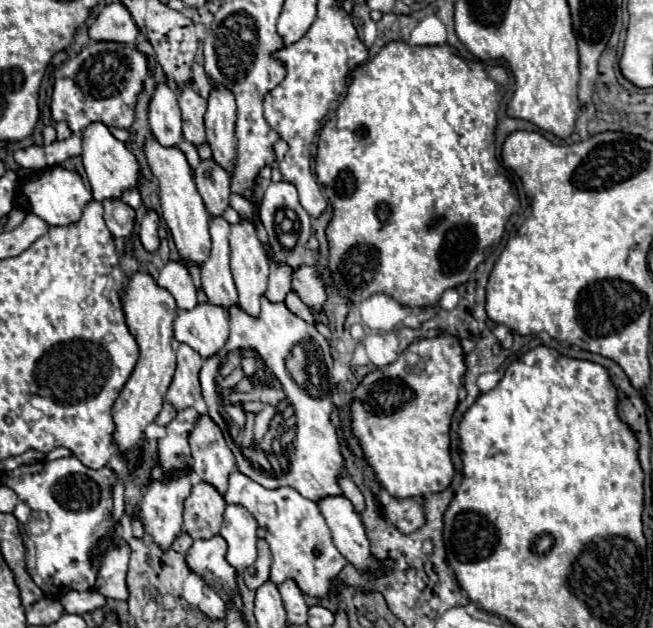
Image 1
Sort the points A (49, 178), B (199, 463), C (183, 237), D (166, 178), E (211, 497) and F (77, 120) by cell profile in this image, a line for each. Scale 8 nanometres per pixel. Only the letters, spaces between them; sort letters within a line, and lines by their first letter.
A
B
C D
E
F

